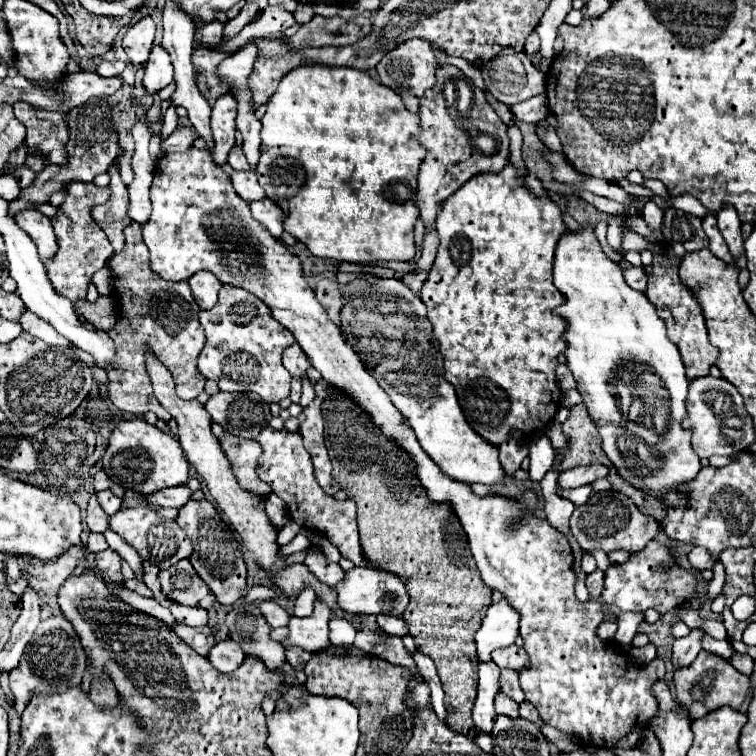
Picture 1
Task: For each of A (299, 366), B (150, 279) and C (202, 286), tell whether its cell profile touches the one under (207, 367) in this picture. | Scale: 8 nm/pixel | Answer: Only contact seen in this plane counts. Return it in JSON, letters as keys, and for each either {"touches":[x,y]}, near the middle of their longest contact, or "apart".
{"A":{"touches":[283,363]},"B":{"touches":[203,346]},"C":{"touches":[216,302]}}

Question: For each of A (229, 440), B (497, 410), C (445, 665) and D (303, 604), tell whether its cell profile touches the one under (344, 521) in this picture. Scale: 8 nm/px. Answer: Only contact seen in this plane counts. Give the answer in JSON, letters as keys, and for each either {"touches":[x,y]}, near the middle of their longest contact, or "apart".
{"A":{"touches":[256,465]},"B":"apart","C":{"touches":[358,530]},"D":"apart"}

